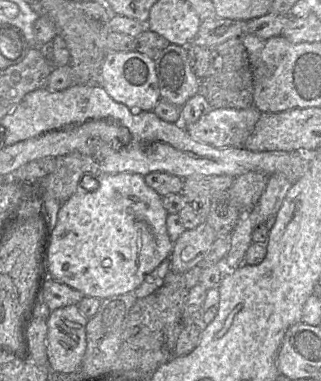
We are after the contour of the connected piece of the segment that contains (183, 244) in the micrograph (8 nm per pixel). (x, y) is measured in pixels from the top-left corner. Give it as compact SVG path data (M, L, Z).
M207 222L185 230L173 243L170 270L185 273L195 267L205 257L216 238L215 231Z

